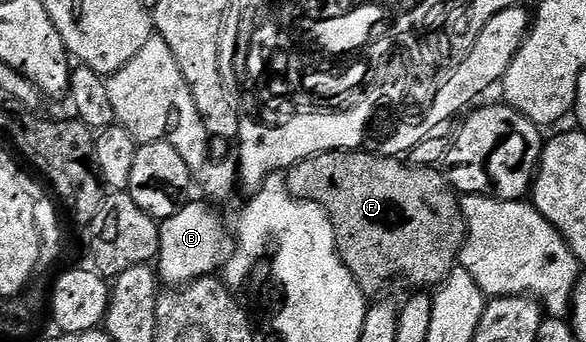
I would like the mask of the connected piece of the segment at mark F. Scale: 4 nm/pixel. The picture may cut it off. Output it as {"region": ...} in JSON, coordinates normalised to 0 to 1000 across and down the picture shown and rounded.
{"region":[[[573,442],[570,447],[543,447],[519,471],[509,471],[498,494],[488,497],[486,526],[490,556],[500,567],[505,588],[526,588],[541,594],[561,629],[561,640],[572,667],[572,719],[578,737],[580,757],[589,769],[592,789],[602,804],[602,816],[616,839],[619,865],[628,874],[640,874],[666,822],[674,822],[681,807],[688,807],[701,833],[708,839],[729,839],[722,833],[739,833],[749,839],[763,810],[780,784],[787,763],[790,734],[790,696],[797,687],[797,658],[790,649],[790,602],[761,515],[747,491],[705,482],[679,459],[650,459],[645,444],[619,447],[621,442]]]}

